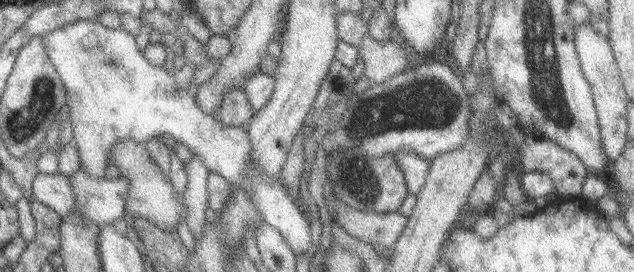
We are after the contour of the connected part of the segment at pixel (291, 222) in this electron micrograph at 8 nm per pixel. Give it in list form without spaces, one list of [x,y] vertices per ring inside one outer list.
[[[77,20],[48,31],[41,36],[42,49],[48,63],[57,72],[65,90],[65,102],[68,106],[68,120],[72,123],[71,141],[79,158],[79,169],[93,177],[106,178],[107,152],[116,142],[124,139],[146,144],[151,138],[168,134],[172,140],[189,148],[202,161],[206,170],[225,178],[231,185],[242,187],[261,216],[262,222],[272,228],[285,240],[288,248],[295,254],[307,255],[311,247],[309,221],[297,208],[294,200],[285,193],[278,180],[271,182],[261,176],[249,162],[250,143],[247,132],[242,127],[224,127],[212,115],[202,112],[196,104],[191,90],[181,90],[174,83],[172,73],[164,67],[152,67],[134,44],[134,36],[118,28],[106,28],[96,20]]]

